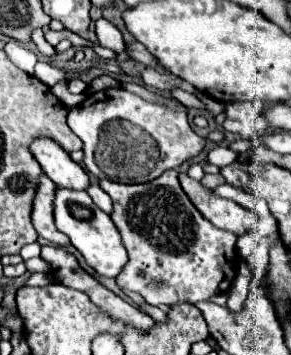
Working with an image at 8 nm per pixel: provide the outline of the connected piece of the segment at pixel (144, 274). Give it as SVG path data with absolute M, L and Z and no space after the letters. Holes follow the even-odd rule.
M164 172L160 178L144 184L120 184L108 178L100 180L102 190L112 198L112 222L122 234L128 250L128 264L118 274L116 284L124 292L140 292L152 306L160 304L196 304L230 290L236 278L236 236L214 228L192 206L178 184L178 172ZM150 280L162 280L164 288L148 288Z

